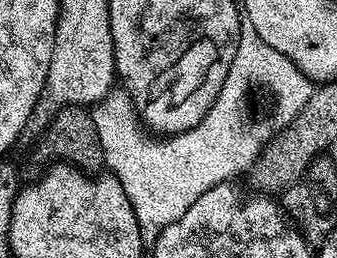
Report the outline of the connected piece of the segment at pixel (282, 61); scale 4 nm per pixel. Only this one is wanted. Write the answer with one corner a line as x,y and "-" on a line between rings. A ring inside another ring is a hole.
243,18
239,21
239,41
233,66
229,66
229,74
225,74
221,94
217,94
213,106
209,106
205,118
201,118
197,126
178,132
175,136
160,138
152,134
143,127
139,119
139,111
131,101
131,95
122,86
112,88
109,94
105,94
105,98
98,100
90,109
90,114
93,118
93,126
97,126
97,138
101,138
106,171
115,176
117,182
121,182
121,190
125,190
133,206
133,214
137,214
141,234
144,238
154,238
161,234
161,230
165,230
165,226
177,222
177,218
181,218
181,214
185,214
185,210
189,210
189,206
193,206
193,202
197,202
197,198
201,198
205,190
234,181
236,179
234,176
239,176
242,172
243,175
250,173
253,162
270,142
276,129
286,128
289,122
293,122
293,118
301,114
305,102
309,102
315,90
316,85
313,81
304,72
297,70
293,61
285,58
277,50
273,50
269,42
264,42
261,34
253,30
253,22
-
251,87
268,88
271,91
271,100
275,103
271,108
272,121
258,120
255,116
247,117
247,95
250,94

